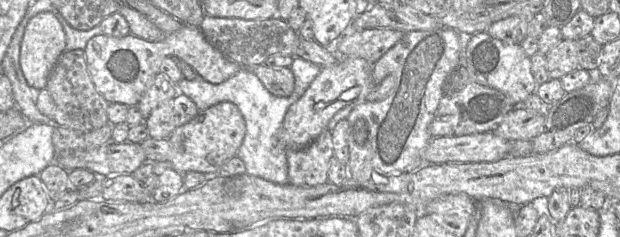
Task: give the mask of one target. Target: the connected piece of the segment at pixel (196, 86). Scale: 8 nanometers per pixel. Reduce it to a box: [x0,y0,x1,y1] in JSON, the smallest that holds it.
[177,57,322,185]

